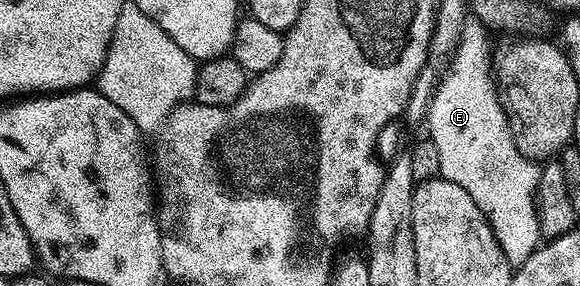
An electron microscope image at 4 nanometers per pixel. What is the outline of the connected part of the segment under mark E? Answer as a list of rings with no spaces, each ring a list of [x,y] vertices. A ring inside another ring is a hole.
[[[472,16],[465,21],[464,27],[460,32],[460,38],[456,41],[456,47],[450,54],[452,63],[449,64],[448,71],[445,74],[441,73],[439,75],[432,97],[426,107],[426,115],[428,114],[428,130],[426,130],[426,134],[427,137],[432,139],[434,148],[438,148],[439,177],[450,180],[454,184],[458,184],[458,188],[466,188],[466,192],[470,192],[474,204],[478,204],[478,208],[484,213],[488,223],[492,225],[492,231],[500,242],[500,247],[506,256],[506,260],[515,268],[523,264],[542,242],[540,237],[540,217],[536,214],[536,185],[540,183],[541,167],[533,159],[522,156],[522,152],[518,152],[518,148],[514,144],[514,136],[512,135],[512,130],[508,127],[508,117],[504,114],[504,104],[500,101],[498,83],[494,77],[494,54],[492,58],[492,46],[488,43],[488,37],[490,37],[489,31],[485,29],[485,26],[479,19]]]

